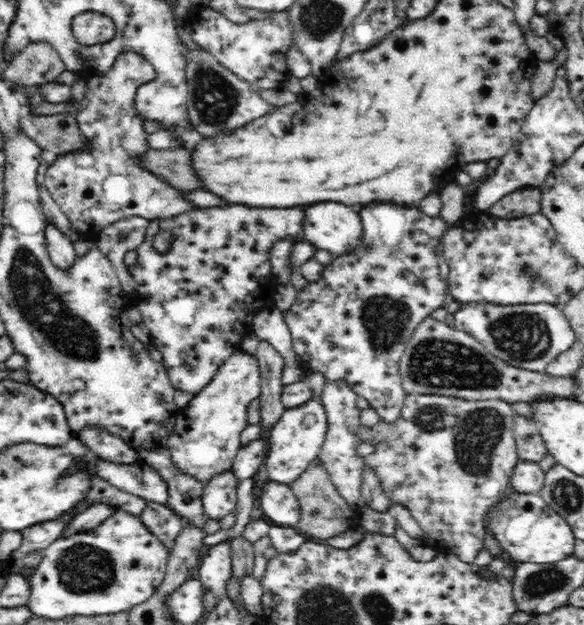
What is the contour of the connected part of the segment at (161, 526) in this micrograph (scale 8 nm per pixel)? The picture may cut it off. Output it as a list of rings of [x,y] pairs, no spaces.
[[[149,502],[140,521],[145,525],[147,532],[161,543],[170,556],[185,526],[180,516],[167,505]]]

